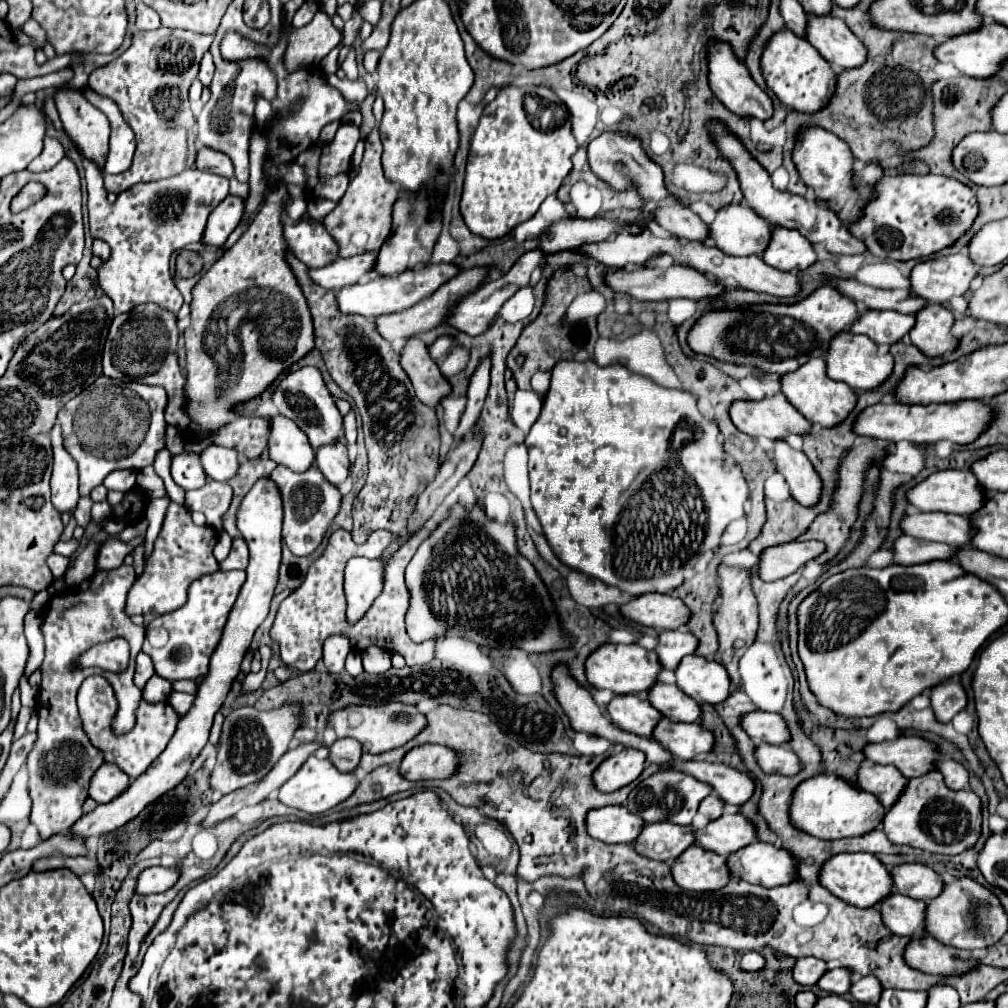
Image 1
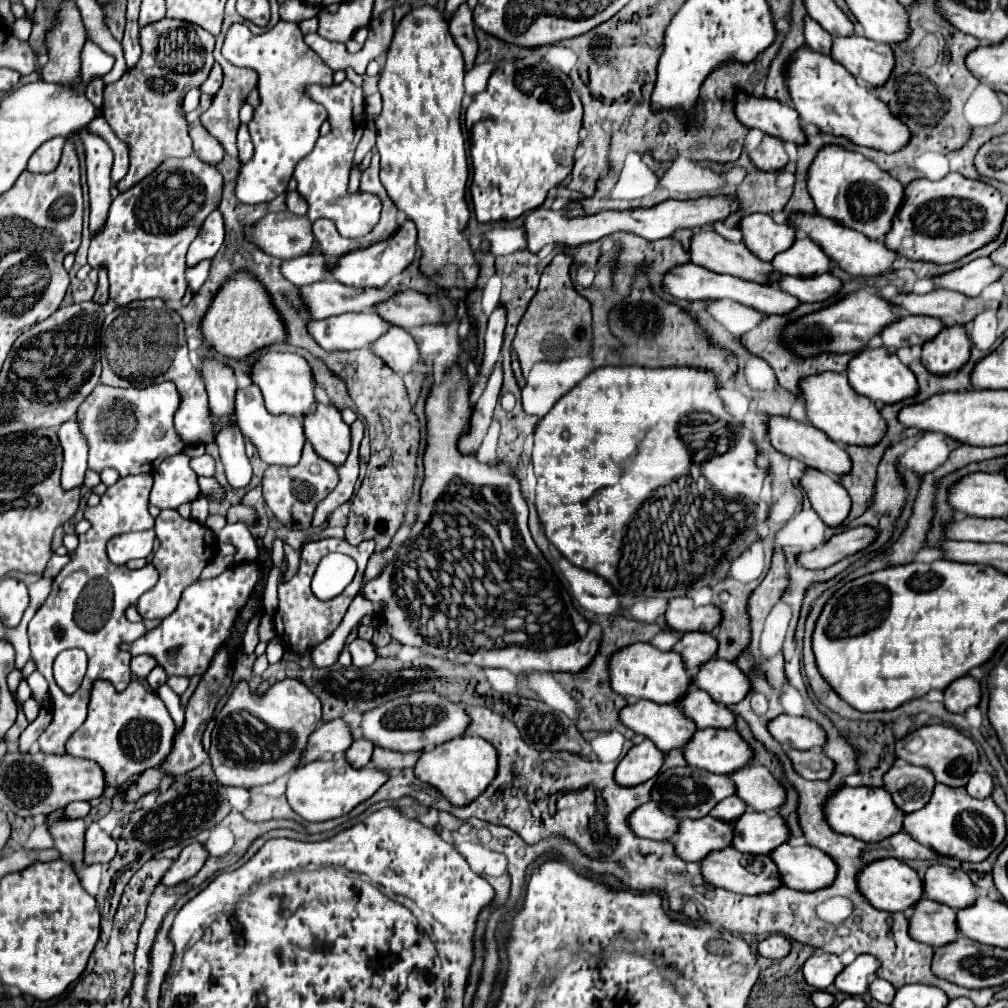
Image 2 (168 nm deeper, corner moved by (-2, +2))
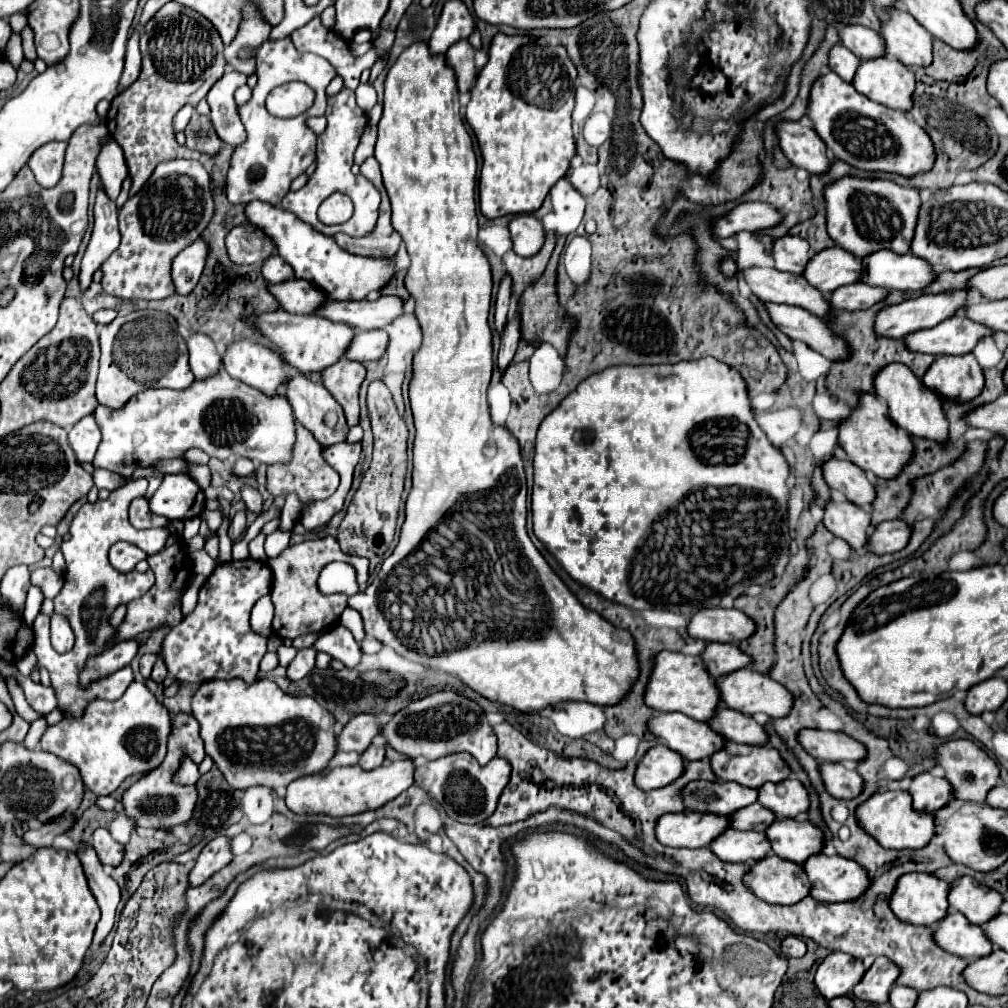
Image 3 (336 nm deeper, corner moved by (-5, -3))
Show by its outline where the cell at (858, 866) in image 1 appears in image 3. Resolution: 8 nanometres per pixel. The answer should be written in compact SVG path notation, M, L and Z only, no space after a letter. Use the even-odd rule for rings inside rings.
M903 874L891 894L893 914L909 924L929 926L947 914L949 884L933 874Z

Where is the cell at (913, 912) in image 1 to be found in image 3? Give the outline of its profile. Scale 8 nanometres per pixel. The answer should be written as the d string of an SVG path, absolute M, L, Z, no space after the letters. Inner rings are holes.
M949 910L945 918L941 918L933 928L933 940L945 952L955 954L965 960L981 958L983 954L991 954L993 946L987 942L981 926L971 924L963 914Z

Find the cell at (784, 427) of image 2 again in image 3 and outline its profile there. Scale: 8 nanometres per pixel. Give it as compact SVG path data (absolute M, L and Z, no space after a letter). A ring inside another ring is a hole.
M833 456L823 462L821 470L823 470L823 478L829 484L829 488L841 490L853 504L867 506L875 498L871 480L853 462Z

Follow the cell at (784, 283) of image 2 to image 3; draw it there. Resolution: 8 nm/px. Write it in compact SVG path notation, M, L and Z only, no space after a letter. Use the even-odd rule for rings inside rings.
M853 282L833 290L827 296L827 302L835 310L865 310L875 302L879 302L885 294L887 294L885 288L873 288L867 286L865 282Z

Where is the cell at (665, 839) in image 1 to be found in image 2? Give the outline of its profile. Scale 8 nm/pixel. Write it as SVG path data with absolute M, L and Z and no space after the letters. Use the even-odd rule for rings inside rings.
M706 815L702 819L684 819L680 821L678 835L672 841L676 853L684 861L700 861L712 851L720 851L732 845L734 827L726 821L716 821L714 817Z

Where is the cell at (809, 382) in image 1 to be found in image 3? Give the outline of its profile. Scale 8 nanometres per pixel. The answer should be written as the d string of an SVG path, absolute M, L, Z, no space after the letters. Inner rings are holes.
M859 392L859 406L837 424L839 430L839 446L845 450L847 458L863 468L869 474L875 474L879 478L893 478L893 474L899 474L899 468L905 466L905 462L913 454L913 444L907 434L907 430L895 426L887 412L887 402L881 402L877 394Z

